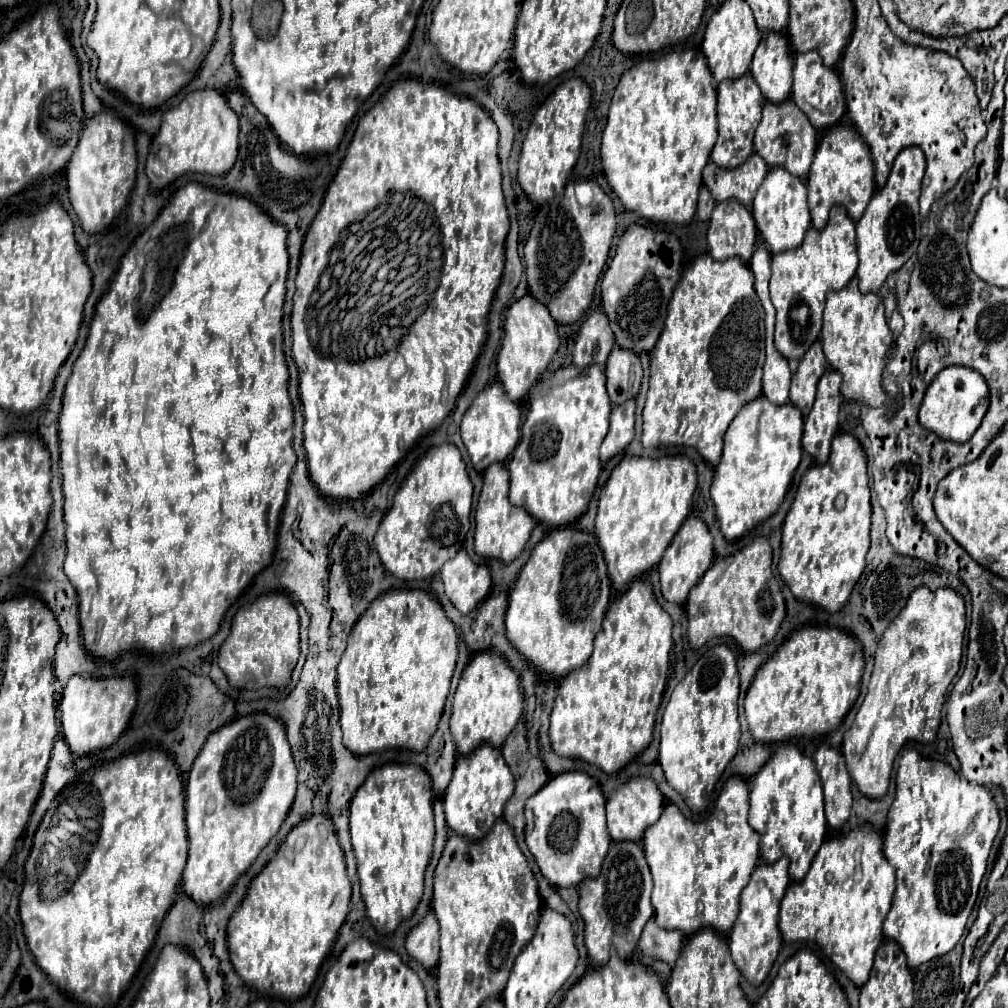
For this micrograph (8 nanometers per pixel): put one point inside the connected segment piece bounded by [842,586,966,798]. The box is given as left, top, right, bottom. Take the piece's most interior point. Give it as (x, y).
(918, 656)

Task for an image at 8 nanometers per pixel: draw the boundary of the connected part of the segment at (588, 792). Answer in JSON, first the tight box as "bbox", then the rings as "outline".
{"bbox":[526,770,610,886],"outline":[[[578,770],[556,774],[526,802],[526,846],[552,886],[578,886],[584,878],[598,876],[610,846],[605,805],[598,780]]]}

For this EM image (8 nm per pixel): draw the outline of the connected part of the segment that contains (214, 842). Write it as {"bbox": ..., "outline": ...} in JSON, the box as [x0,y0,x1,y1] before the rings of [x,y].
{"bbox":[182,712,296,904],"outline":[[[264,712],[262,714],[250,714],[250,716],[236,718],[228,724],[224,724],[224,726],[220,726],[214,732],[214,736],[208,736],[206,744],[202,746],[202,752],[196,756],[196,760],[192,764],[192,770],[188,774],[188,784],[186,784],[186,826],[188,826],[188,844],[190,846],[188,846],[188,862],[186,862],[184,872],[182,872],[182,890],[184,890],[184,894],[190,896],[192,900],[204,902],[204,904],[212,904],[212,902],[220,900],[234,886],[238,876],[242,876],[250,868],[250,864],[258,858],[258,854],[268,844],[268,840],[278,832],[280,824],[284,822],[284,818],[290,810],[294,794],[296,794],[296,768],[294,768],[290,744],[288,744],[288,738],[286,738],[286,726],[282,724],[282,720],[278,720],[276,716],[264,714]]]}

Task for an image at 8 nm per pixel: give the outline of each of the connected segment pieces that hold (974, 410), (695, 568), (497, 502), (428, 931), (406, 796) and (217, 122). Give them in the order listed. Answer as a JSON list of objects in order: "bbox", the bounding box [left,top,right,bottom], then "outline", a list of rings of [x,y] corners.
[{"bbox":[918,366,988,444],"outline":[[[948,366],[932,380],[930,388],[926,390],[918,412],[918,420],[922,428],[934,432],[940,440],[964,444],[978,430],[978,424],[982,422],[986,408],[988,408],[988,386],[984,378],[972,368]]]},{"bbox":[658,516,714,604],"outline":[[[688,516],[688,520],[682,524],[682,528],[676,532],[674,540],[666,548],[664,558],[660,560],[660,566],[658,566],[664,598],[674,604],[684,604],[690,588],[698,582],[700,576],[704,576],[704,572],[712,566],[712,562],[714,562],[714,544],[712,544],[708,526],[704,524],[702,518]]]},{"bbox":[474,464,536,562],"outline":[[[490,464],[490,468],[486,468],[484,472],[484,486],[482,486],[482,494],[478,498],[478,508],[476,508],[476,532],[474,532],[476,554],[512,562],[522,552],[534,526],[536,526],[536,520],[530,520],[530,516],[526,516],[522,508],[514,508],[514,504],[510,504],[506,466]]]},{"bbox":[406,912,438,968],"outline":[[[426,912],[426,916],[406,934],[406,952],[416,958],[424,968],[434,968],[438,964],[438,920],[434,912]]]},{"bbox":[350,764,434,932],"outline":[[[386,764],[370,772],[370,776],[364,780],[362,788],[358,788],[354,800],[350,802],[350,834],[358,864],[362,898],[368,918],[380,932],[392,932],[404,918],[412,916],[422,896],[424,870],[434,846],[434,794],[430,786],[432,780],[424,768],[418,768],[414,764]]]},{"bbox":[146,88,238,188],"outline":[[[212,88],[190,92],[176,108],[164,112],[162,124],[158,134],[152,140],[150,154],[146,160],[146,176],[150,178],[152,188],[164,188],[174,178],[182,176],[184,172],[206,172],[206,174],[226,174],[236,160],[238,154],[238,116],[228,106],[228,100],[224,94]]]}]

